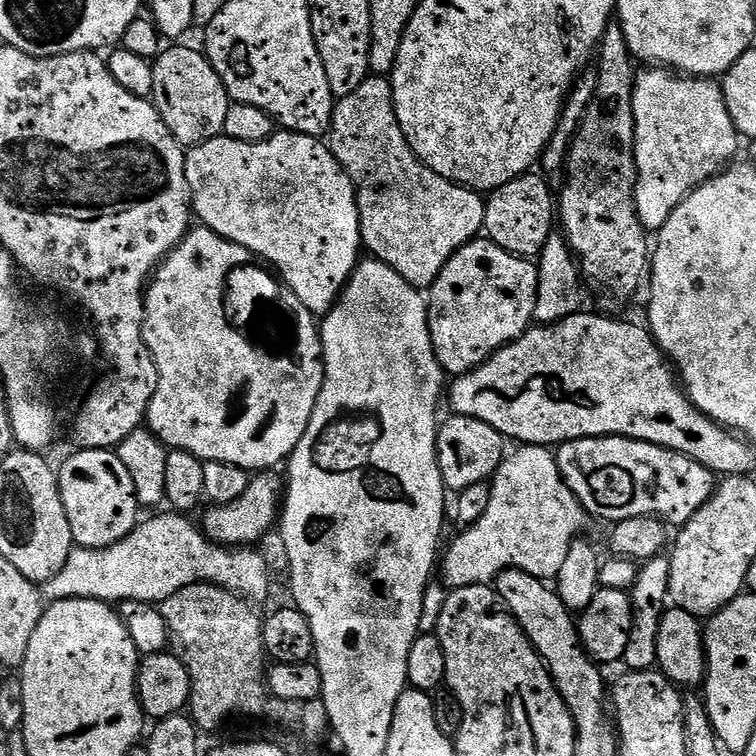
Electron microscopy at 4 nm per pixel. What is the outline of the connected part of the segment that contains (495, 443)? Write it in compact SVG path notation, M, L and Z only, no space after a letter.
M449 415L449 420L439 425L436 434L436 449L438 450L438 466L442 470L445 489L459 494L464 488L475 483L491 481L500 469L500 464L506 455L506 437L481 420L469 416Z

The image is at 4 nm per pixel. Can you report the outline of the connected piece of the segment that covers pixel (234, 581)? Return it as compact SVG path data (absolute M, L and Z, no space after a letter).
M168 510L165 516L152 516L149 520L141 519L126 538L114 542L114 546L105 548L73 547L70 558L66 558L66 566L54 574L42 586L45 601L53 600L102 600L105 602L146 602L159 605L161 600L170 598L178 590L191 584L216 584L249 602L264 600L268 596L268 564L264 556L252 546L225 546L215 544L208 539L199 527L191 524L189 517Z

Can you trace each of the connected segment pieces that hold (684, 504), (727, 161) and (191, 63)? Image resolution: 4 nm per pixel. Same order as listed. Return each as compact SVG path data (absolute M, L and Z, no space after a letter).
M587 436L581 440L568 440L555 449L554 455L556 457L556 465L566 482L566 486L580 499L580 504L583 506L585 513L589 517L597 516L600 520L608 520L607 522L638 518L639 516L658 516L669 525L682 526L687 520L694 518L694 514L698 514L698 510L702 510L702 506L712 497L718 483L717 477L709 468L702 466L696 460L691 460L689 456L683 456L680 452L673 450L673 448L663 448L645 440L634 440L631 436Z
M660 66L645 67L636 73L636 85L632 91L632 105L634 106L634 122L636 123L636 209L638 210L638 218L646 230L659 230L666 222L666 218L670 218L670 214L674 214L676 207L694 189L699 188L701 184L712 179L713 176L729 167L737 159L737 157L735 158L736 151L739 150L742 140L737 133L734 122L730 118L730 114L726 110L724 89L712 78L685 78L683 75L673 74Z
M184 46L165 47L164 53L152 64L154 90L150 99L170 134L174 134L185 149L190 149L223 133L230 97L207 55L203 51L180 47Z

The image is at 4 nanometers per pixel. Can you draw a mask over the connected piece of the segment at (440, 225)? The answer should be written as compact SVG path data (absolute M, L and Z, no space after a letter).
M369 75L358 90L335 101L331 136L336 161L356 187L363 247L415 288L431 288L454 253L481 235L485 197L434 174L414 154L402 134L388 76Z

